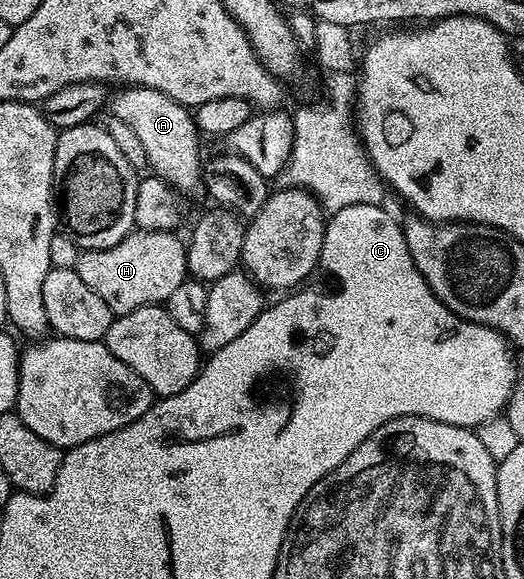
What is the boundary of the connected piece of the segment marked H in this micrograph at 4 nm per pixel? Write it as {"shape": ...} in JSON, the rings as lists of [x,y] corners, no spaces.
{"shape":[[[135,229],[120,244],[112,244],[112,248],[81,251],[73,270],[116,316],[141,306],[164,304],[188,277],[186,242],[178,236],[168,230]]]}

